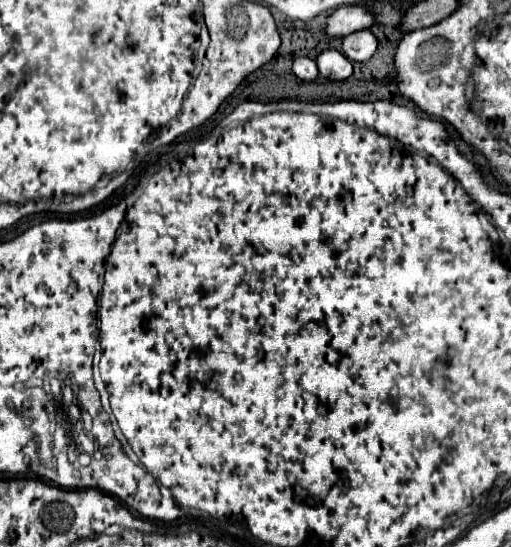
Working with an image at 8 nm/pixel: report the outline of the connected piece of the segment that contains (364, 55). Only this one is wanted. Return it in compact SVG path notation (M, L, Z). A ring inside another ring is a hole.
M358 30L358 32L352 32L342 38L344 54L350 60L358 60L358 62L368 60L376 52L376 46L378 46L378 42L370 30Z

